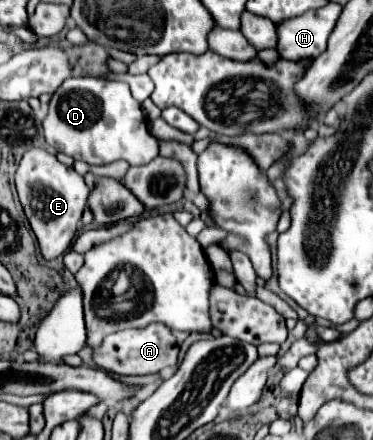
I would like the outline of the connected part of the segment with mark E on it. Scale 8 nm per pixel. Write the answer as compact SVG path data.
M30 149L18 165L16 189L20 195L20 203L24 207L24 213L30 221L30 227L38 239L42 257L56 259L70 247L78 231L78 223L82 219L82 211L90 195L90 189L84 183L84 177L78 175L72 167L62 165L56 159L56 155L48 153L46 149Z

